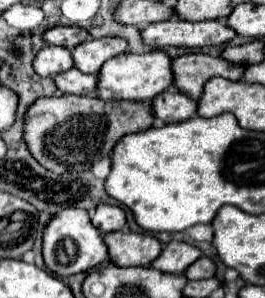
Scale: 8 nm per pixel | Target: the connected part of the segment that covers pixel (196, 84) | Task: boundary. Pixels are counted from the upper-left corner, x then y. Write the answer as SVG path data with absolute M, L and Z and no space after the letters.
M183 54L173 60L173 74L175 74L175 86L189 94L193 100L201 96L201 88L205 86L205 80L211 80L213 76L223 76L227 80L241 80L245 74L245 66L233 64L225 58L213 58L209 54Z

